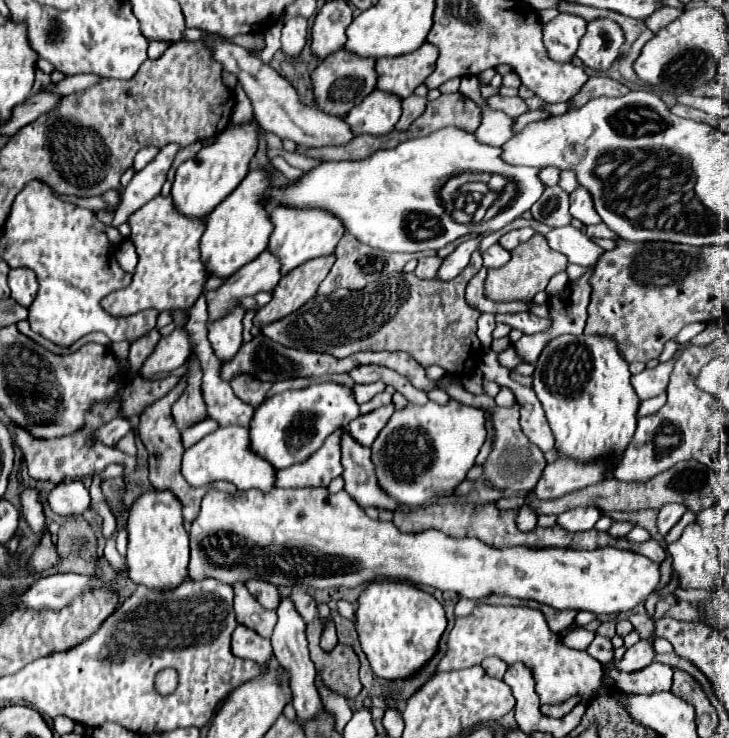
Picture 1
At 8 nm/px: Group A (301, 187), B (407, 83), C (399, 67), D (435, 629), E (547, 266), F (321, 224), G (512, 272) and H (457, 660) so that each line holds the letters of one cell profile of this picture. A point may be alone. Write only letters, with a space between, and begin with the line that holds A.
A
B C
D
E G
F
H

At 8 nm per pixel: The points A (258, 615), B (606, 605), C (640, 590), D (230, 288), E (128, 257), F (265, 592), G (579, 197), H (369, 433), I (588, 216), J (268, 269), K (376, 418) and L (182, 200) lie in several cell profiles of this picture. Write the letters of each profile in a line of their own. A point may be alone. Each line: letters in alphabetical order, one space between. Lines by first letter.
A
B C
D J
E
F
G I
H K
L

